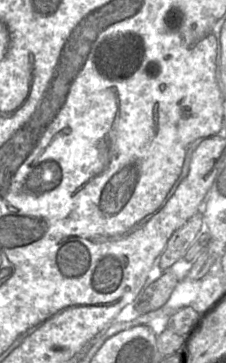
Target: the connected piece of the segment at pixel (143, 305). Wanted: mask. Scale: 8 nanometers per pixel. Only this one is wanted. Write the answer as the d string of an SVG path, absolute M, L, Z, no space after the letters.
M165 271L161 277L143 288L133 304L139 314L161 308L169 299L178 284L178 279L171 271Z

